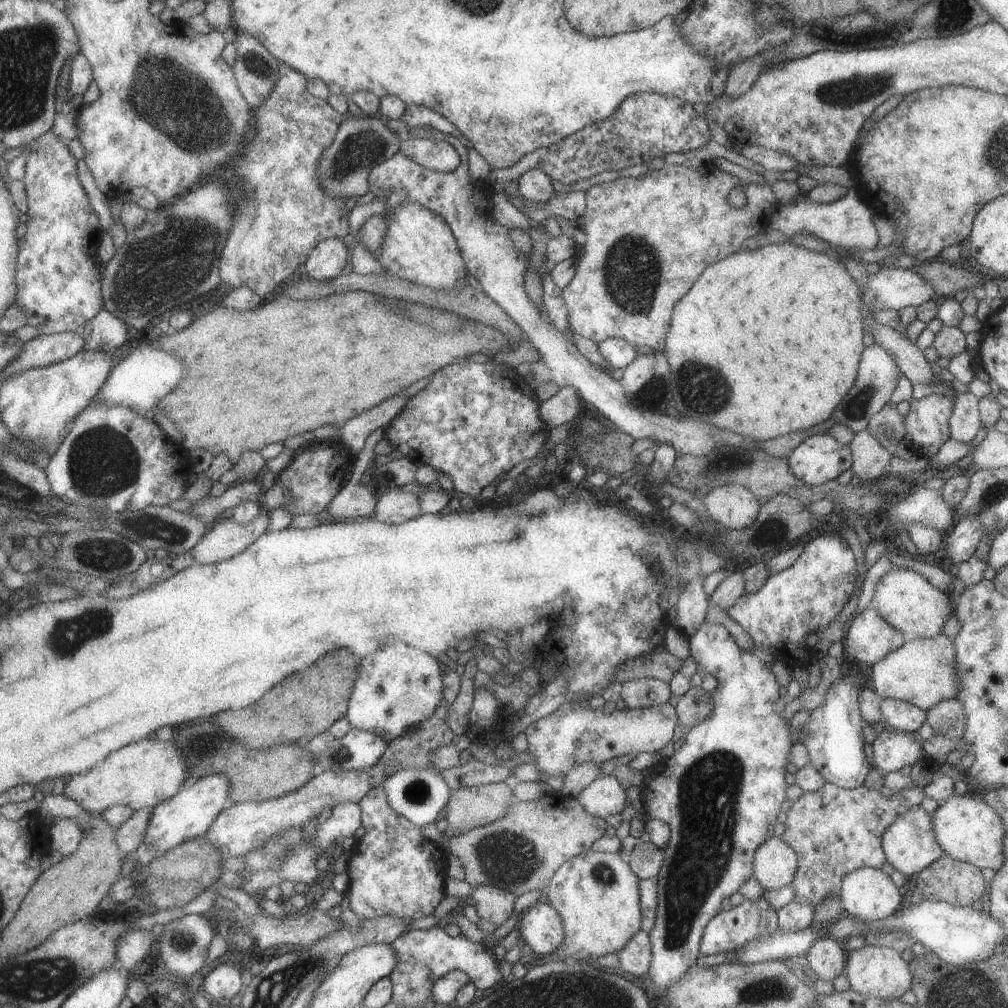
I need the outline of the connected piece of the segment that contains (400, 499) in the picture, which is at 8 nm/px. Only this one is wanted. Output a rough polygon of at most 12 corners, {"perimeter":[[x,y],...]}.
{"perimeter":[[399,488],[376,498],[371,518],[398,525],[421,514],[418,497]]}

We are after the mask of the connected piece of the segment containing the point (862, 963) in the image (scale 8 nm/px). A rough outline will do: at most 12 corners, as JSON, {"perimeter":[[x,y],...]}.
{"perimeter":[[865,944],[847,952],[851,991],[898,999],[912,974],[892,948]]}

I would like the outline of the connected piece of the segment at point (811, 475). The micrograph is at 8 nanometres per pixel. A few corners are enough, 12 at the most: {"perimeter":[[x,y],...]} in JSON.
{"perimeter":[[827,432],[803,439],[786,459],[806,485],[836,479],[850,448]]}

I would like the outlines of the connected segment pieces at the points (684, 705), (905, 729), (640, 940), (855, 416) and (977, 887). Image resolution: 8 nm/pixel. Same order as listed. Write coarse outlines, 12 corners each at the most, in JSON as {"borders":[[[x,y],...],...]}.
{"borders":[[[686,686],[674,707],[681,728],[710,714],[712,698],[700,686]],[[880,700],[883,724],[917,732],[926,712],[904,700]],[[637,931],[616,955],[631,976],[648,974],[648,934]],[[873,343],[855,382],[833,409],[837,424],[862,431],[889,402],[901,373]],[[943,854],[918,872],[931,902],[969,907],[986,890],[979,869]]]}

